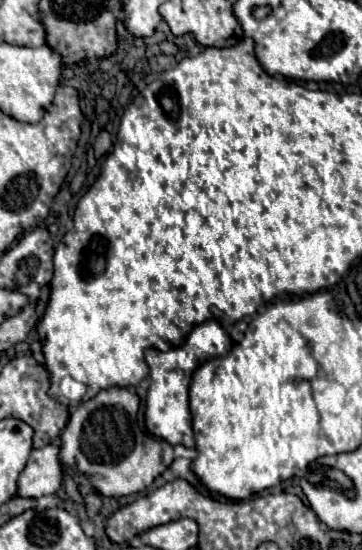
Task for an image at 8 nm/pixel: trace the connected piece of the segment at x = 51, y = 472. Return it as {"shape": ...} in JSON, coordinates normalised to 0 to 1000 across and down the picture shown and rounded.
{"shape":[[[133,807],[88,818],[72,851],[50,873],[50,898],[66,905],[116,905],[155,898],[171,884],[171,844],[160,836],[166,811]]]}

